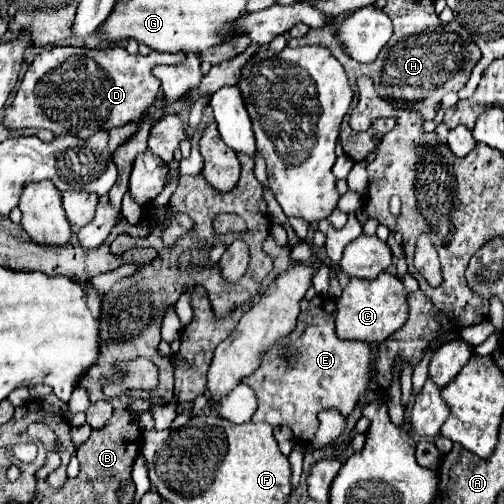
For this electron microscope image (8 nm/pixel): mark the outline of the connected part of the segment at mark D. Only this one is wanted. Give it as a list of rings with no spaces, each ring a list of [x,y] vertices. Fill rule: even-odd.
[[[120,46],[112,48],[46,48],[42,54],[34,58],[34,62],[28,66],[20,88],[14,96],[14,102],[6,108],[6,116],[2,124],[8,130],[20,130],[20,128],[46,128],[54,132],[54,136],[80,136],[86,140],[88,136],[94,136],[100,130],[110,130],[124,126],[126,122],[142,118],[142,114],[154,104],[161,82],[152,76],[152,66],[156,64],[178,64],[182,62],[182,52],[150,52],[148,56],[142,54],[128,54]]]

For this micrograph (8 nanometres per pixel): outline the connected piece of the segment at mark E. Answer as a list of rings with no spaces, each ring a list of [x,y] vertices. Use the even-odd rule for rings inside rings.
[[[316,296],[314,300],[302,300],[302,310],[298,316],[298,326],[294,332],[276,342],[266,354],[260,368],[244,378],[244,382],[256,392],[258,410],[252,416],[252,422],[268,422],[270,426],[288,426],[294,432],[296,442],[304,444],[310,442],[318,428],[320,420],[318,414],[322,410],[338,410],[342,416],[350,416],[354,406],[358,404],[360,396],[366,394],[368,384],[372,380],[372,348],[368,342],[344,342],[338,340],[334,332],[334,318],[336,318],[336,302],[328,296]]]

